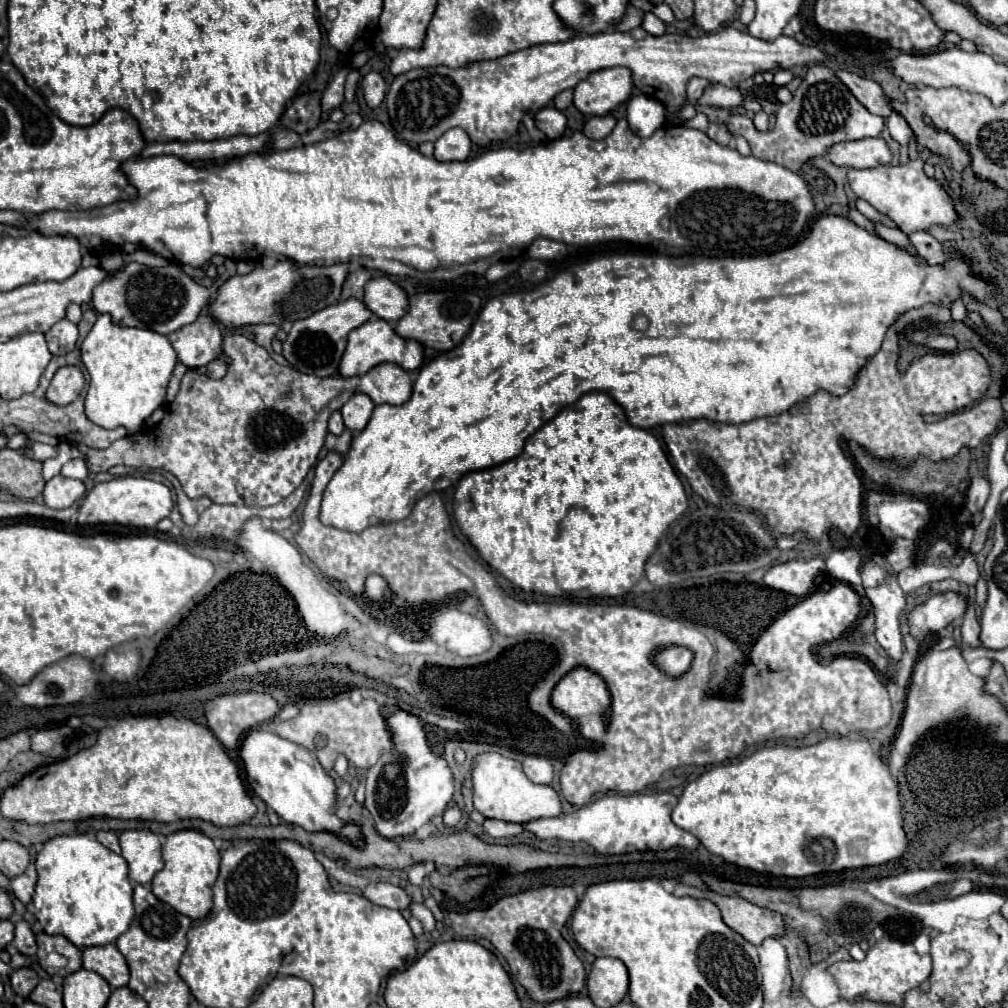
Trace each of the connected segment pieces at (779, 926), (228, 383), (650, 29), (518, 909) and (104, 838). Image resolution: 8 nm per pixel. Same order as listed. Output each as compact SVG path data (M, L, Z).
M678 884L674 888L676 896L692 896L692 898L706 898L718 906L722 912L722 920L744 936L754 946L762 944L768 936L778 936L784 930L784 920L778 912L768 908L760 908L744 898L738 896L722 896L708 888L694 888L688 884Z
M228 334L224 338L224 354L232 358L232 364L228 364L228 374L222 380L212 382L208 376L188 370L180 382L180 392L174 398L174 410L172 404L168 404L160 424L144 430L142 434L120 438L106 450L92 450L78 444L90 468L94 472L106 472L116 464L124 464L132 468L166 470L180 480L188 498L206 496L216 504L272 506L302 484L308 470L316 464L320 448L324 446L330 414L340 410L352 394L362 392L370 396L374 404L404 404L412 394L412 380L408 372L390 362L374 366L364 376L318 378L302 374L292 366L280 366L262 346L242 334Z
M646 12L644 18L642 18L642 28L648 32L648 34L654 34L654 36L660 36L666 32L664 28L664 22L660 18L656 18L652 12Z
M542 886L520 894L504 896L486 910L458 913L450 911L447 918L462 938L484 936L510 964L510 974L526 988L536 1002L554 1002L570 994L578 994L584 986L584 966L562 938L560 930L570 918L578 898L572 886Z
M108 830L108 832L96 832L96 840L100 842L100 844L104 844L106 848L110 848L112 852L120 852L120 844L118 844L118 834L116 832L112 832L112 830Z

